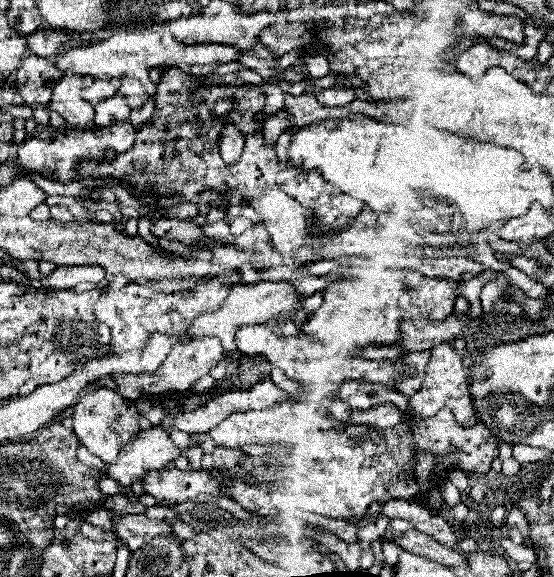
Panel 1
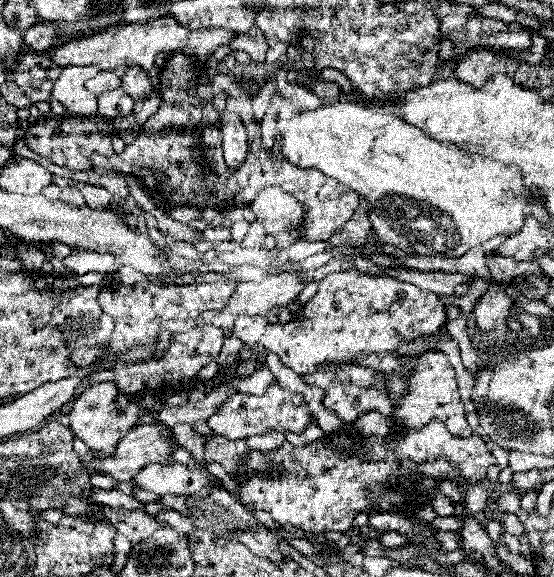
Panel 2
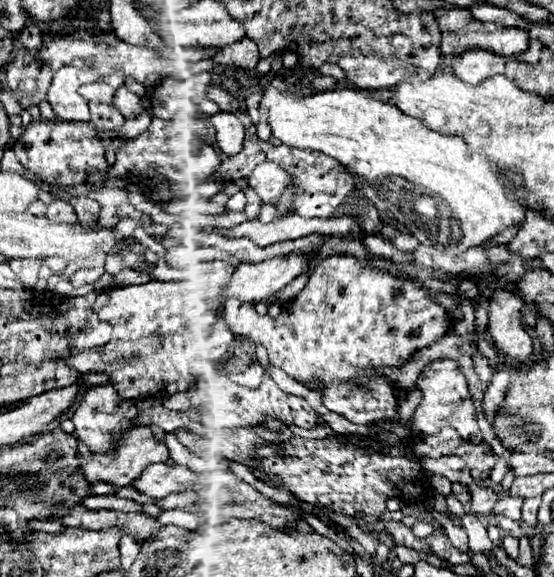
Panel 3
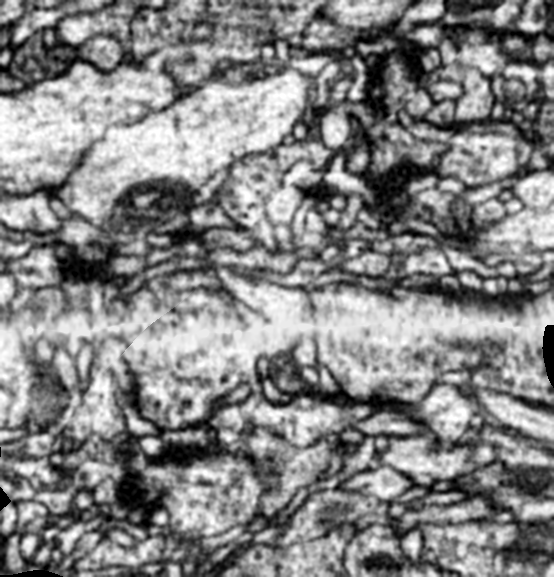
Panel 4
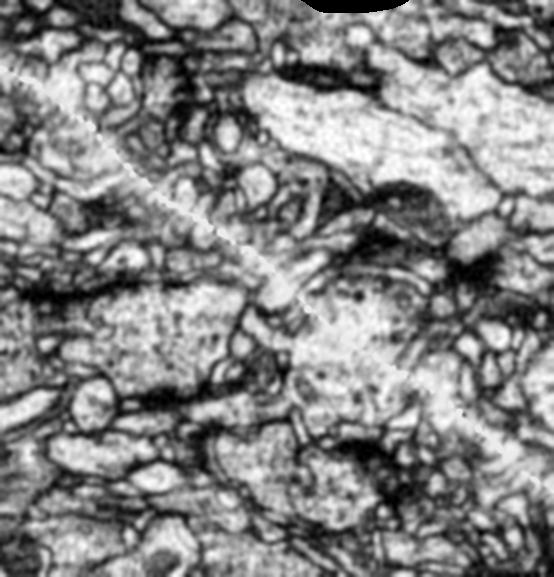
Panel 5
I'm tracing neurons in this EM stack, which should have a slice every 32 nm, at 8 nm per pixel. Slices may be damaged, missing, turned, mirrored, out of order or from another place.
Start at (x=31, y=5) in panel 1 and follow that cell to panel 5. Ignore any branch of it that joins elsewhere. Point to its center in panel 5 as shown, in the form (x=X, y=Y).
(x=6, y=1)

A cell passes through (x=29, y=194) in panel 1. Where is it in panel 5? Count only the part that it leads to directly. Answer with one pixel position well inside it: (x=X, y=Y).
(x=18, y=183)

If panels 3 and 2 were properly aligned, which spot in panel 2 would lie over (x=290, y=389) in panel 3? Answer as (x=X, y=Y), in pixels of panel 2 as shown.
(x=294, y=388)

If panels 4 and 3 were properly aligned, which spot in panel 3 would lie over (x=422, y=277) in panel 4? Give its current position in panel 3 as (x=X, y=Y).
(x=129, y=274)

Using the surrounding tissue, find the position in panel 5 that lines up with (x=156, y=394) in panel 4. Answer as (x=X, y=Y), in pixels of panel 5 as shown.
(x=391, y=387)

